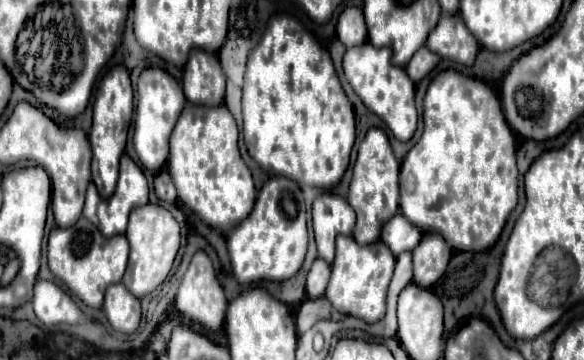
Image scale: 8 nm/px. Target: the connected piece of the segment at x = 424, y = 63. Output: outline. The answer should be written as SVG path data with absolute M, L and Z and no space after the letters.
M421 46L413 54L413 58L411 58L411 62L407 64L405 70L407 70L407 74L413 82L419 82L421 78L425 78L437 66L437 62L439 62L439 56L431 54L431 50L427 50L427 46Z

